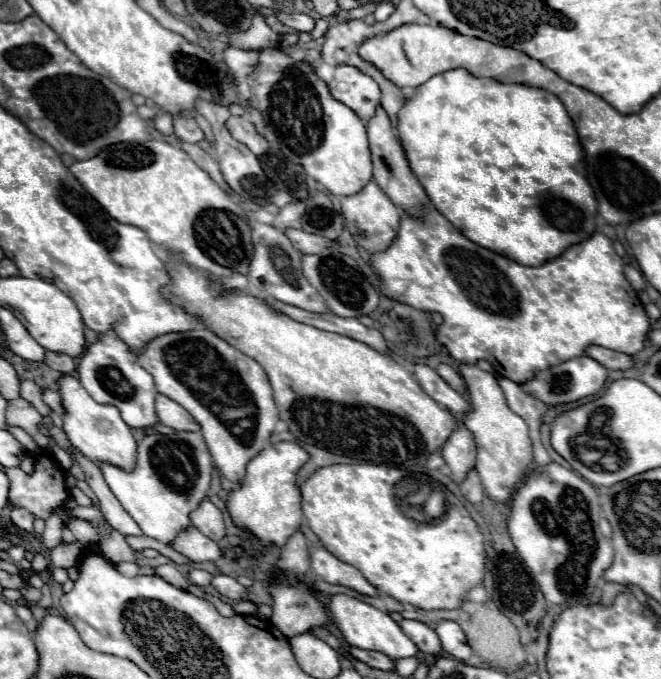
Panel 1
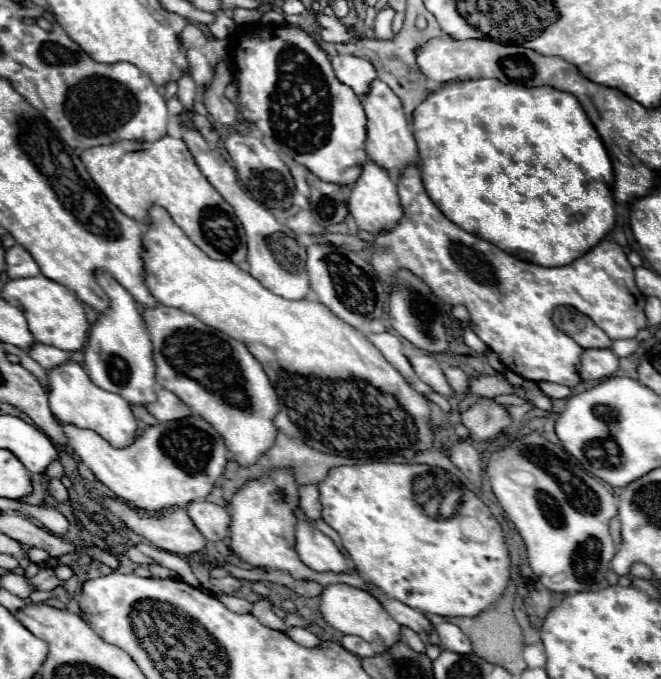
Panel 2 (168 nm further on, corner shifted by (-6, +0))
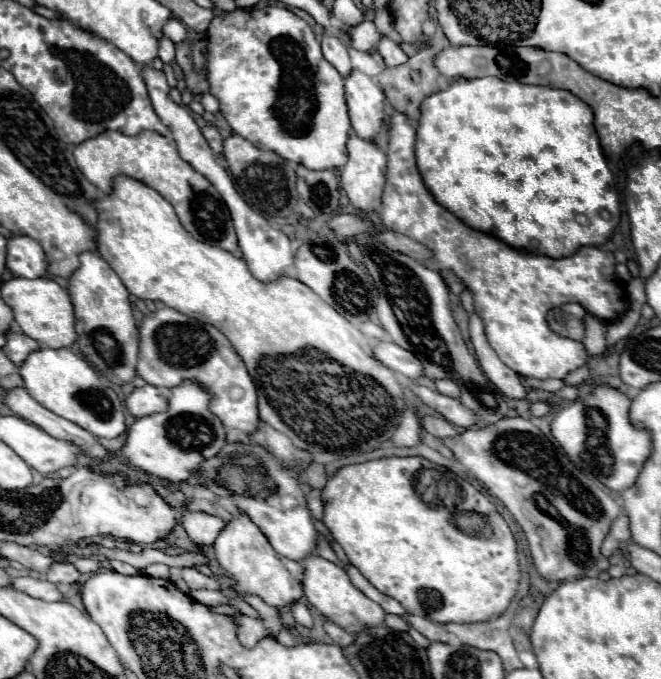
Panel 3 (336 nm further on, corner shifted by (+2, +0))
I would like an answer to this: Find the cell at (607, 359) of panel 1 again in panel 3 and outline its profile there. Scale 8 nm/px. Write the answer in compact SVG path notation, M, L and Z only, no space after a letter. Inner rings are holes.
M566 303L548 311L548 325L556 335L568 337L572 341L584 339L586 311L578 303Z

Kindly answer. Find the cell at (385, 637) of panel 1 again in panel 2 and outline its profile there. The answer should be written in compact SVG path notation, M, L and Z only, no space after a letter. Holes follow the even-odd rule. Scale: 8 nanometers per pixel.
M334 583L334 585L326 585L320 597L322 597L320 613L324 621L336 631L344 635L358 635L370 643L380 643L386 647L390 647L390 643L396 643L400 639L400 625L394 619L390 619L390 615L386 615L384 607L368 591L344 583Z

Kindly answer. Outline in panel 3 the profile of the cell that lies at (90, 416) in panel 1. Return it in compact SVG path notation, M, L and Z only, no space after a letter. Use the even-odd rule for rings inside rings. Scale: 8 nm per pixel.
M38 349L20 365L24 387L32 399L52 413L84 427L96 437L118 437L126 431L124 407L114 389L100 379L100 375L70 349Z

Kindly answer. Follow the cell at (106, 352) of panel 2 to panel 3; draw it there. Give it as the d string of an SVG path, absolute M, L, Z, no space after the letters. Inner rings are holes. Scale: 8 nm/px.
M86 251L80 255L80 267L74 271L74 275L68 281L68 291L74 303L74 315L76 315L76 333L78 333L78 345L86 361L106 379L114 385L126 385L136 377L136 363L138 363L138 327L132 315L130 305L130 293L120 281L120 277L114 273L114 269L96 253ZM102 329L104 335L110 335L116 341L116 351L102 349L100 335Z

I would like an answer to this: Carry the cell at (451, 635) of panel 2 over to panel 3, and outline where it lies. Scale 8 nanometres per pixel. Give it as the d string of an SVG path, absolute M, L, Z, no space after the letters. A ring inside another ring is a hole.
M416 615L406 617L406 621L410 621L410 625L412 625L418 633L422 633L426 639L430 639L432 643L434 643L434 641L440 641L440 643L448 643L448 641L450 641L450 639L448 639L448 631L446 631L444 625L440 625L440 623L434 623L434 621L426 619L426 617L416 617Z

